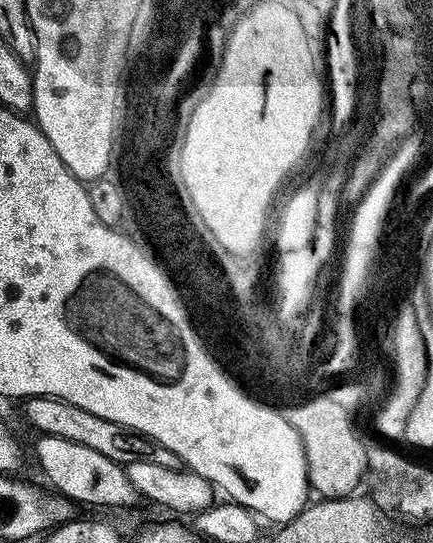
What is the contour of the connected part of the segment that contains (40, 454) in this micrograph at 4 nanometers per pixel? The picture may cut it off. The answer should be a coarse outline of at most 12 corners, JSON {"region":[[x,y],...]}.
{"region":[[39,436],[53,492],[79,506],[130,509],[125,468],[72,439]]}

